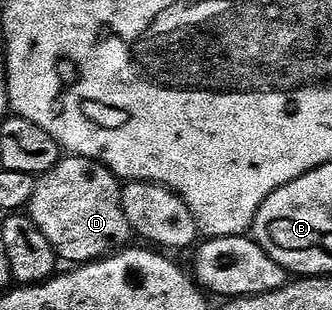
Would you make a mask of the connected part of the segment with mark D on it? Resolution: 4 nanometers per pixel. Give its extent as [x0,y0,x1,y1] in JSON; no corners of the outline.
[29,155,133,267]

